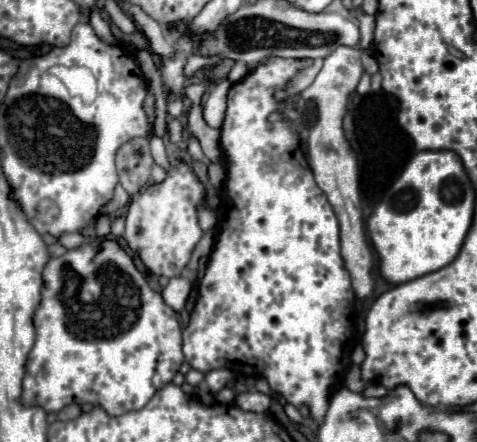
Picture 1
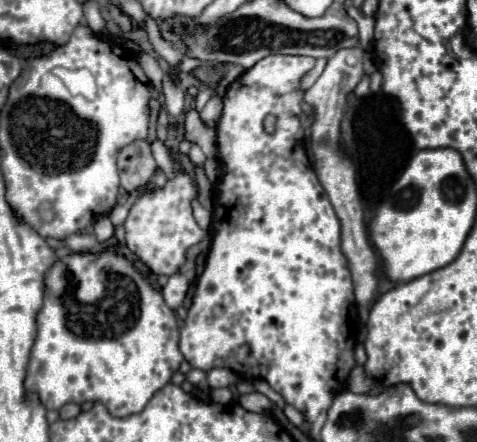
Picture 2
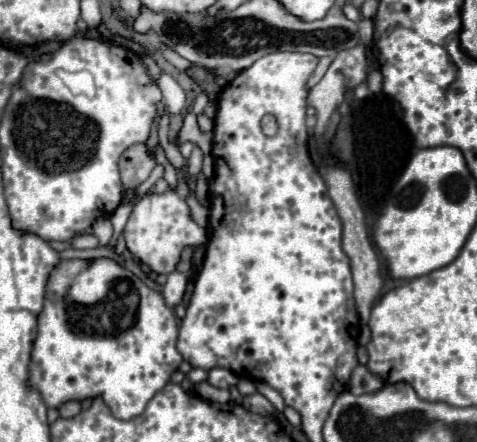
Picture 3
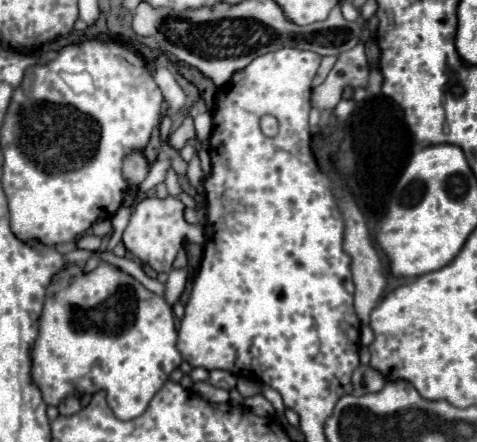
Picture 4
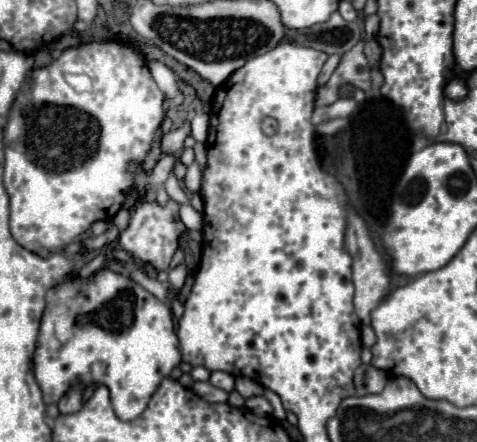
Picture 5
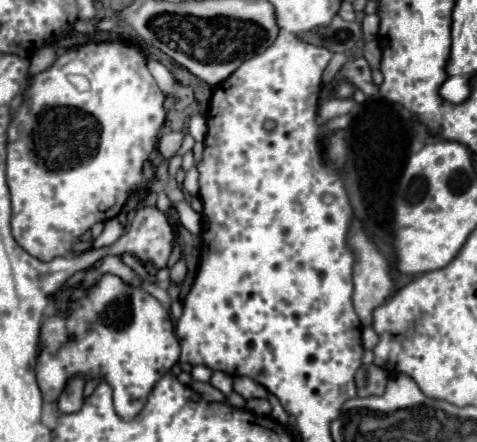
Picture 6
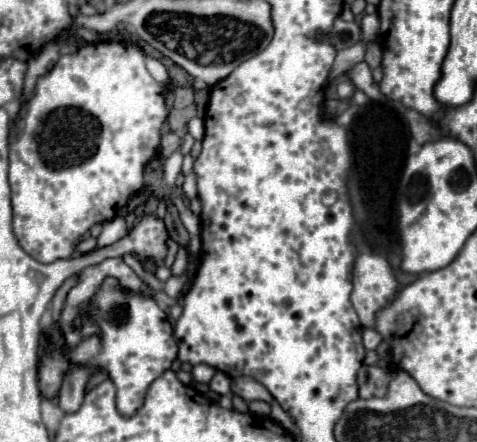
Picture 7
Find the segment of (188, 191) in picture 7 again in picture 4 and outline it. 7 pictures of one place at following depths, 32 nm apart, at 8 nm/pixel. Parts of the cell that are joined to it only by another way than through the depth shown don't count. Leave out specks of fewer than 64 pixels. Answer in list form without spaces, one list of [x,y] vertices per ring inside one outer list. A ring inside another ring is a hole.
[[[194,156],[194,160],[188,164],[188,172],[186,172],[186,178],[188,178],[188,184],[192,188],[198,188],[202,178],[204,178],[204,172],[200,168],[200,162],[198,162],[198,156]]]

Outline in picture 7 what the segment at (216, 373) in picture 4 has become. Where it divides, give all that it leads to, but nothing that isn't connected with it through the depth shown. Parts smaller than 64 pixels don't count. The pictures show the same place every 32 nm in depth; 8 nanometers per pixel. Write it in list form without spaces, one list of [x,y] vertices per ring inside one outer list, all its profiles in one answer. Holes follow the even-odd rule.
[[[218,372],[212,380],[210,380],[210,390],[216,394],[230,394],[230,376],[226,376],[224,372]]]

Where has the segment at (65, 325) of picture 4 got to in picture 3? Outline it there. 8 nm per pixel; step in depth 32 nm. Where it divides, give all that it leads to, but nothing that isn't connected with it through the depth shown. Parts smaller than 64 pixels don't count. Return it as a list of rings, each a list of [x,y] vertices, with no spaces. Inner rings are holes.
[[[106,258],[94,262],[62,260],[50,274],[46,286],[44,308],[38,316],[38,336],[32,348],[28,384],[42,394],[48,408],[60,408],[60,404],[68,400],[102,396],[116,418],[130,420],[144,412],[150,398],[164,388],[170,374],[180,366],[182,356],[176,348],[176,338],[178,326],[174,310],[164,302],[162,294],[150,290],[124,266]]]

